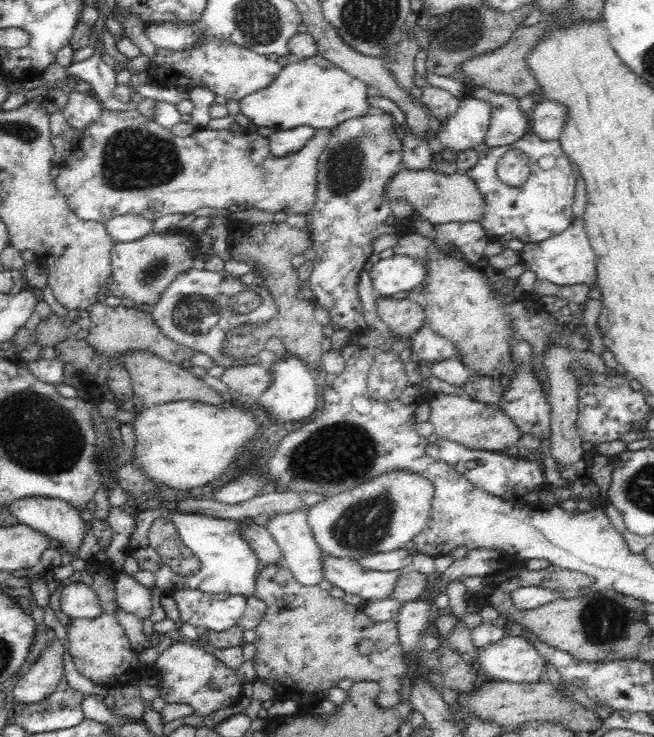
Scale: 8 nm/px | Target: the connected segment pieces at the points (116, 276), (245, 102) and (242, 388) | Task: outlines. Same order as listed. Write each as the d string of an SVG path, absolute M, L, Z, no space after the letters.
M152 232L134 242L115 242L111 250L111 285L105 296L118 296L134 301L134 309L150 313L160 301L169 284L182 272L192 269L194 261L202 258L196 250L184 243L182 234Z
M316 53L299 62L284 64L278 76L268 88L252 92L239 102L240 113L250 120L252 128L289 129L311 126L315 129L331 129L349 118L366 116L373 110L368 105L368 85L342 70Z
M271 365L228 367L220 380L238 393L259 397L271 386L273 380L271 373Z

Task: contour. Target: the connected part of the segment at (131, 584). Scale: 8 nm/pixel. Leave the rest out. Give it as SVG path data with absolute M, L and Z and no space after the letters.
M117 572L114 576L117 605L123 611L147 619L152 612L152 592L136 581L134 575Z

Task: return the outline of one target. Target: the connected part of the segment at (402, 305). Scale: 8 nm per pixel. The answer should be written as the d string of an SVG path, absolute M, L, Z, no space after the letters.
M379 295L376 305L380 319L399 336L413 336L426 324L423 307L408 300L408 297L394 300L392 297Z

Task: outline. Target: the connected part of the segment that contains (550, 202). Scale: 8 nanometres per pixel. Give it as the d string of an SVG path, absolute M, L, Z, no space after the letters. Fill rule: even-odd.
M528 132L511 145L488 147L478 152L478 162L467 172L486 199L486 214L480 224L490 236L512 234L525 244L539 243L564 232L574 220L574 202L577 173L560 141L540 140L534 132ZM519 148L526 153L530 163L530 176L518 188L504 184L497 174L497 162L508 150Z

